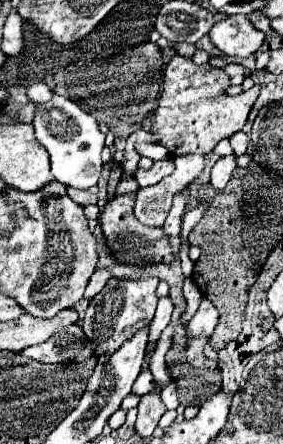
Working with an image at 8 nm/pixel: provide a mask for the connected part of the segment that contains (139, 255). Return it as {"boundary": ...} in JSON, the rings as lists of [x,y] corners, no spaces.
{"boundary":[[[121,194],[109,200],[99,216],[99,224],[111,256],[117,258],[121,264],[131,266],[151,266],[161,262],[171,264],[175,260],[175,250],[171,248],[169,236],[165,234],[163,228],[151,228],[141,224],[133,214],[133,206],[135,206],[135,194]]]}

